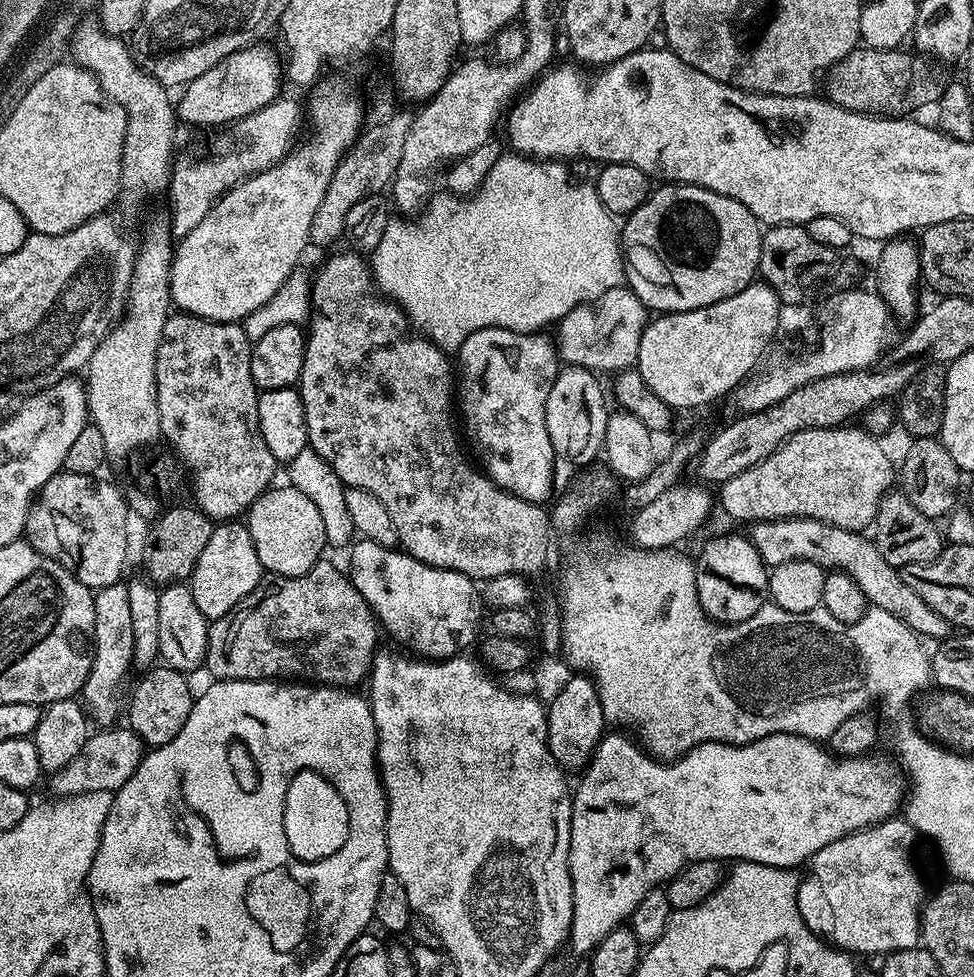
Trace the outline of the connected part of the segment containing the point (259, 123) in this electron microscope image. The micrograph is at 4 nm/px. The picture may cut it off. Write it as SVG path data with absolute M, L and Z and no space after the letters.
M278 98L270 106L235 121L230 128L232 144L220 145L218 152L212 152L209 156L192 156L189 160L177 159L173 163L172 178L166 189L168 204L172 207L170 232L173 237L179 238L194 230L194 226L206 218L217 200L226 195L235 184L267 168L273 168L292 151L301 135L302 104L301 101L299 104L296 100L284 99Z

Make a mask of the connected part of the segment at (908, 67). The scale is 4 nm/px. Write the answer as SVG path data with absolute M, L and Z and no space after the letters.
M867 46L856 47L850 54L846 54L846 58L842 58L834 67L828 69L826 73L827 99L846 110L866 112L869 116L891 116L893 118L908 118L916 114L919 108L926 107L927 104L935 105L944 92L946 79L944 80L943 74L935 68L937 67L935 63L929 62L923 55L904 51L881 50Z

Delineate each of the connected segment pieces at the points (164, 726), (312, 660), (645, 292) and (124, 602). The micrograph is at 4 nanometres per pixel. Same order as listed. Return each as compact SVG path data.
M153 666L141 676L144 677L137 682L133 692L131 689L130 699L126 704L126 724L149 749L154 749L170 742L178 734L178 730L186 726L186 718L190 718L194 691L192 692L188 685L189 677L185 673L175 672L167 666Z
M321 562L315 564L306 574L301 576L274 576L269 575L261 579L260 585L252 591L230 614L211 621L208 629L208 658L206 661L206 672L216 680L255 680L257 682L315 682L320 686L356 686L356 683L363 681L369 675L372 666L372 657L378 651L376 645L376 632L378 633L378 621L372 615L372 607L358 594L351 579L343 576L332 564Z
M665 183L653 191L648 201L622 224L622 251L626 265L626 284L645 308L656 314L689 312L722 302L753 283L760 270L762 224L742 202L726 198L708 188L693 184Z
M127 583L111 584L95 593L94 630L92 631L92 665L90 674L84 683L82 703L93 725L101 729L113 727L116 720L121 719L122 705L126 700L124 679L128 671L133 671L134 665L134 629L130 619L130 594Z

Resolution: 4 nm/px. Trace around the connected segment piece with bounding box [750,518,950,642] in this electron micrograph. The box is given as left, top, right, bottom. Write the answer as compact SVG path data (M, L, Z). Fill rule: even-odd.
M790 518L789 520L758 520L751 525L750 539L754 550L762 558L769 569L776 568L786 562L809 560L825 570L845 572L854 582L858 582L858 590L866 594L869 605L886 610L886 614L894 614L910 630L921 638L929 636L932 642L948 639L950 625L942 614L930 610L922 598L900 576L900 569L890 566L882 554L878 554L875 539L864 537L863 531L851 532L833 524L827 524L814 518Z

